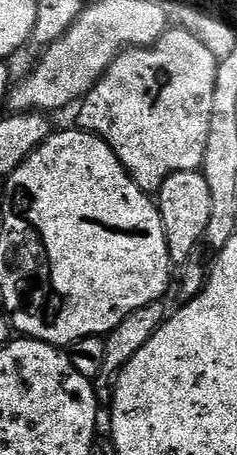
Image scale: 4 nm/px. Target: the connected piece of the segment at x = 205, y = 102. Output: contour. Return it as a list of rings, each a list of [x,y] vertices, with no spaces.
[[[167,29],[151,46],[127,48],[112,60],[101,80],[81,99],[77,107],[77,125],[105,140],[108,148],[116,152],[123,168],[130,173],[130,179],[146,194],[157,195],[168,176],[201,167],[208,145],[218,64],[201,38],[184,29]]]

